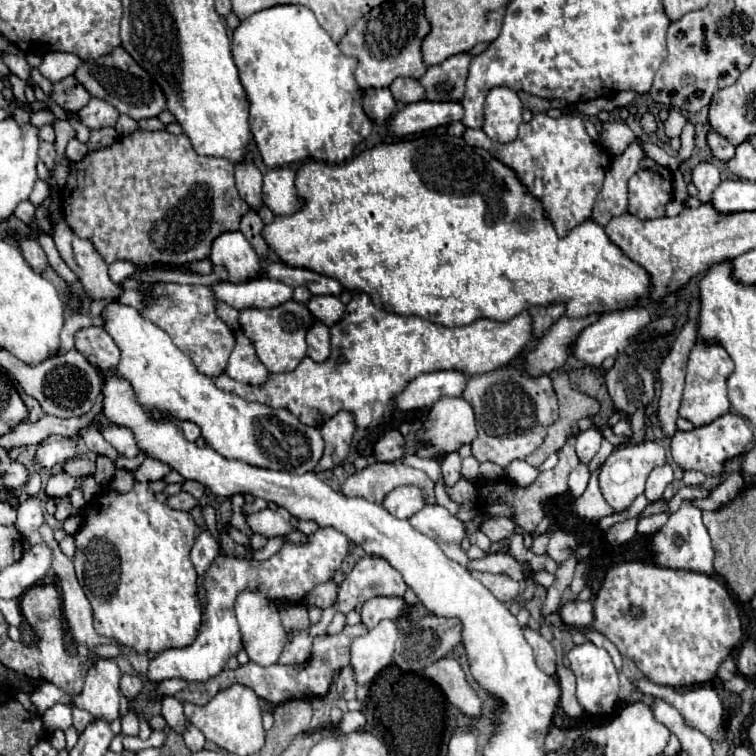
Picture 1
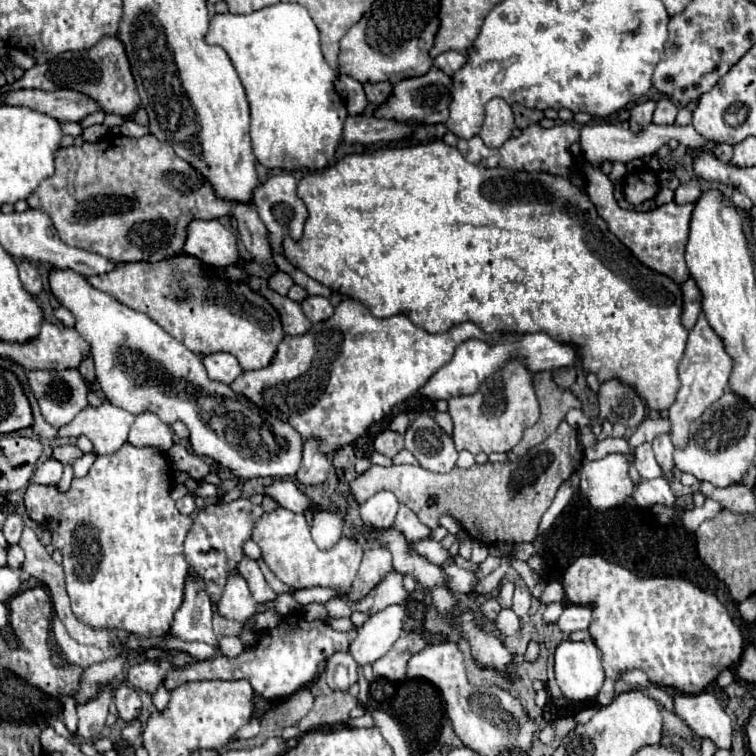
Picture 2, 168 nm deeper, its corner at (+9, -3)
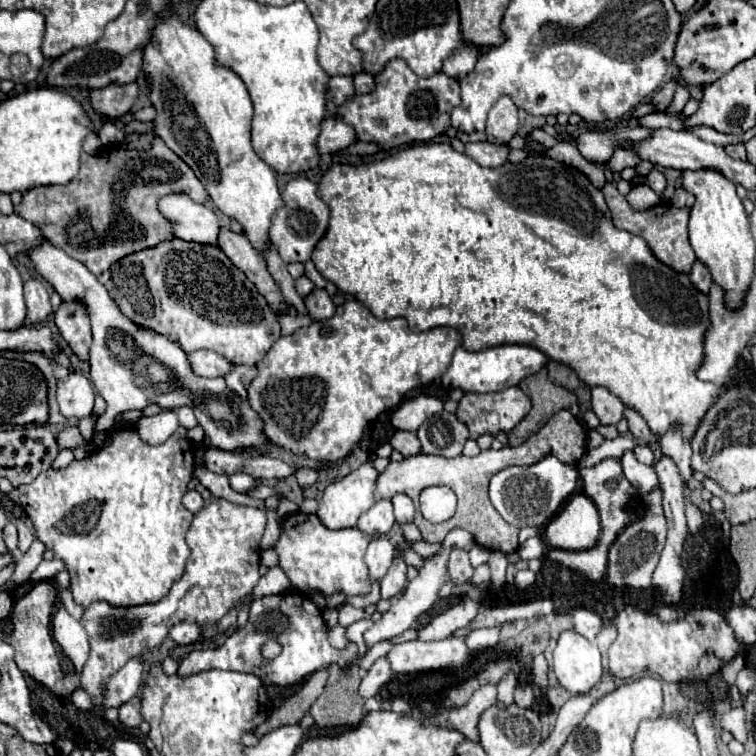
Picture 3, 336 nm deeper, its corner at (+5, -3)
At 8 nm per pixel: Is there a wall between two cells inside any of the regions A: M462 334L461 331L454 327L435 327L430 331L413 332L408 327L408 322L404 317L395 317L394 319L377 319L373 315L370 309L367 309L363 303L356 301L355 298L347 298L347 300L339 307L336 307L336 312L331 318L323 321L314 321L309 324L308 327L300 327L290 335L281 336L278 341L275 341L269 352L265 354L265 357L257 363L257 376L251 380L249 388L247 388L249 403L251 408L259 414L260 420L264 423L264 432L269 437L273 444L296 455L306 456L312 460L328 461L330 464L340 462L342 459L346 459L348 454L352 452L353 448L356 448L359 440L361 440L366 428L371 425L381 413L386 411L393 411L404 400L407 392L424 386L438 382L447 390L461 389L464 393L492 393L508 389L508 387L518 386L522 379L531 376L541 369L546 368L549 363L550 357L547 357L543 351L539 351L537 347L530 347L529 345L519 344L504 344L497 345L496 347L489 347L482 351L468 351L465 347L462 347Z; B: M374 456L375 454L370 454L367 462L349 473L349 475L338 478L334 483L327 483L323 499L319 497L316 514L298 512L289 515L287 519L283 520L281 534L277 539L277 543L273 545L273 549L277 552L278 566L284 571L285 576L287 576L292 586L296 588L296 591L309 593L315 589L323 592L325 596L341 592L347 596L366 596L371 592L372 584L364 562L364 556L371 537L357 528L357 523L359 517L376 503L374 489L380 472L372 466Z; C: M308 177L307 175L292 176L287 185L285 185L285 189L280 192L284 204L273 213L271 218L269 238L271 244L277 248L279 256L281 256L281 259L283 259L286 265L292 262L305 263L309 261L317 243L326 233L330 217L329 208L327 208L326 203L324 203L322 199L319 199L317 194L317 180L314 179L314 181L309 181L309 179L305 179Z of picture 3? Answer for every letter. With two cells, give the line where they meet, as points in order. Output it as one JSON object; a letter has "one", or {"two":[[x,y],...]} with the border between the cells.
{"A":{"two":[[461,346],[452,354],[448,368],[439,379],[439,382]]},"B":{"two":[[316,514],[318,520],[331,529],[356,526]]},"C":"one"}

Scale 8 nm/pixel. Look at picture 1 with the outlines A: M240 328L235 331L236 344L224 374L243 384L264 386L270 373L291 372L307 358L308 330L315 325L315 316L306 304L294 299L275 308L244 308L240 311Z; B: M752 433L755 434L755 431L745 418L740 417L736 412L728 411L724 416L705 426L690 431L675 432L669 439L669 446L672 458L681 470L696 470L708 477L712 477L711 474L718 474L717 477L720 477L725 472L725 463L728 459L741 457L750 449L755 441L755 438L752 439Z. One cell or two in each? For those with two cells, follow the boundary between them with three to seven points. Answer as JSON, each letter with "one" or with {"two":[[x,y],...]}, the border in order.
{"A":{"two":[[240,328],[252,343],[259,361],[270,372]]},"B":"one"}

